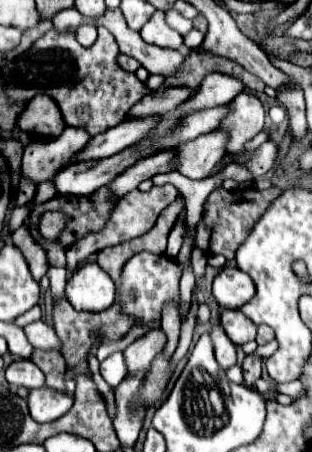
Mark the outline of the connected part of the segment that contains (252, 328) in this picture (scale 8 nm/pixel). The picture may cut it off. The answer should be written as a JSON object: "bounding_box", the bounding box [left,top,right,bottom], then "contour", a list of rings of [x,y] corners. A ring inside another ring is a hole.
{"bounding_box":[221,311,257,345],"contour":[[[223,311],[221,325],[223,325],[227,337],[235,345],[243,345],[247,341],[253,341],[257,335],[257,325],[253,321],[249,321],[247,317],[241,317],[239,311]]]}

